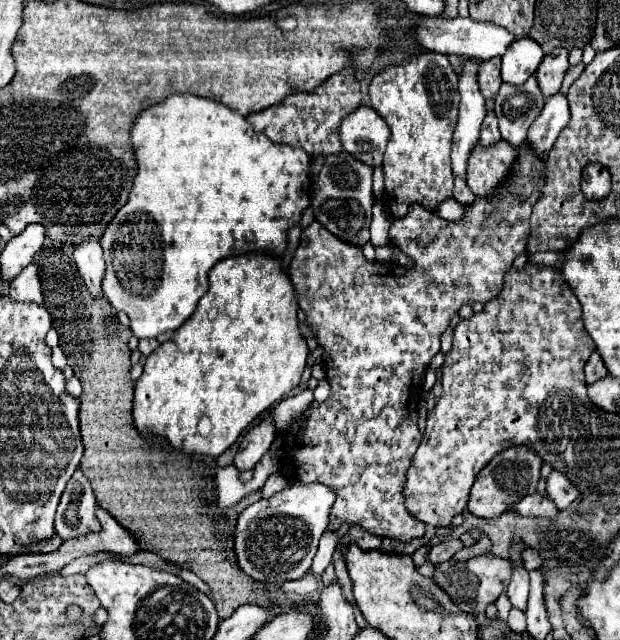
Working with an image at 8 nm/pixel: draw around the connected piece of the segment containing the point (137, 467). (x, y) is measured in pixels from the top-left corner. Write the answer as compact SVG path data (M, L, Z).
M72 246L62 248L46 248L36 256L38 268L40 268L40 282L42 282L42 296L44 304L52 316L52 328L60 336L60 348L64 350L68 364L74 368L76 378L82 382L82 394L80 394L80 434L84 442L84 456L80 460L80 468L86 474L86 478L92 482L94 494L98 504L114 514L114 518L128 528L132 534L140 536L140 544L144 550L160 554L164 560L170 560L182 568L192 570L200 580L204 580L212 592L214 592L214 604L218 610L218 616L224 620L228 618L238 606L242 604L260 604L264 608L274 608L276 614L288 612L300 596L290 594L288 600L284 600L284 610L280 604L274 602L270 590L266 590L264 584L258 584L256 580L250 580L244 576L244 572L238 568L234 560L234 524L238 514L262 498L262 490L254 490L252 494L244 496L234 508L220 510L218 506L206 506L200 498L202 482L200 478L206 474L206 468L192 464L190 456L174 450L168 446L168 442L158 440L158 436L144 436L134 420L132 420L132 394L134 386L130 384L130 352L128 352L128 340L132 332L120 326L118 318L114 316L114 308L104 296L90 296L86 286L82 284L78 270L74 268L72 260Z

